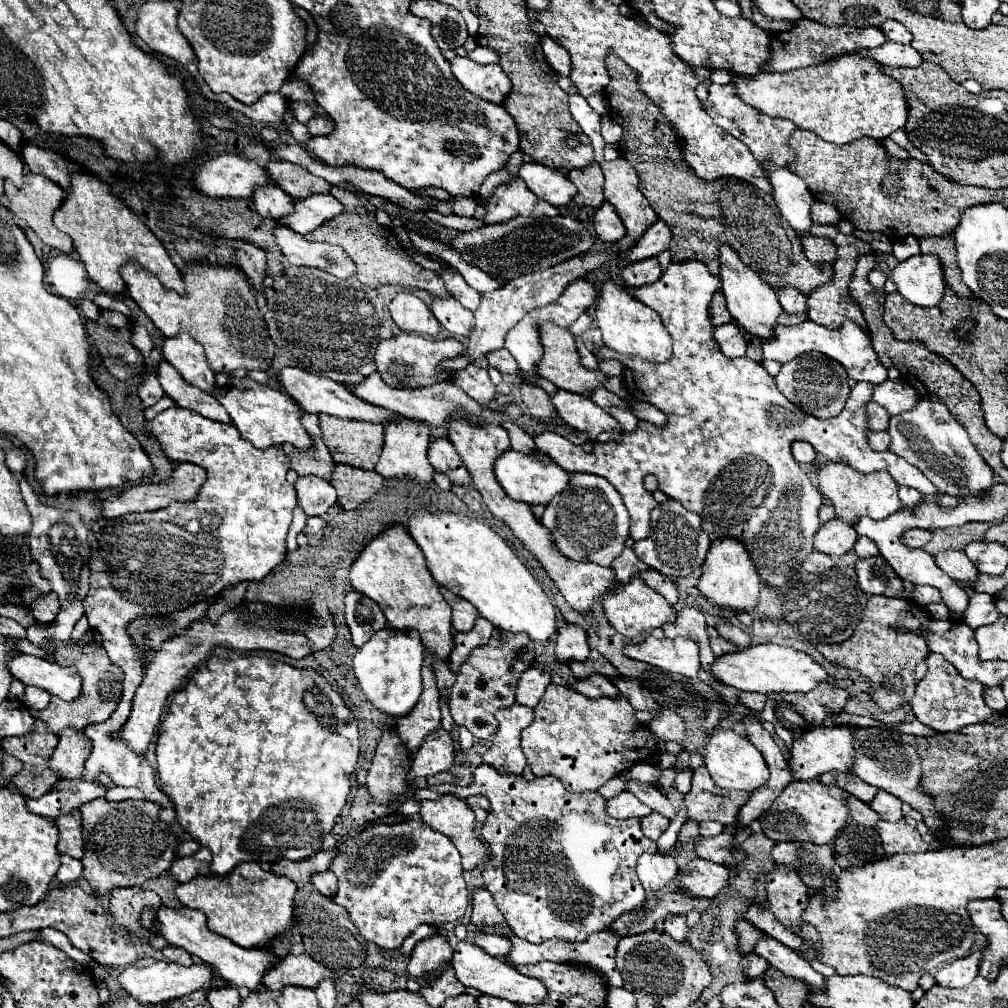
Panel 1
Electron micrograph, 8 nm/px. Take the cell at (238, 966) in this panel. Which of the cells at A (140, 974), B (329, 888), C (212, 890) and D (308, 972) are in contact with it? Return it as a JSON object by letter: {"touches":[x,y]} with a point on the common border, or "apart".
{"A":{"touches":[211,967]},"B":"apart","C":{"touches":[221,934]},"D":{"touches":[267,971]}}

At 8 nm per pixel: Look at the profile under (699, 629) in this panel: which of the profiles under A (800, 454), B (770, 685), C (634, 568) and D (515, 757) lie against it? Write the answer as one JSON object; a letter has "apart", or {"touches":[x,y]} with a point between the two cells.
{"A":"apart","B":{"touches":[710,670]},"C":"apart","D":"apart"}

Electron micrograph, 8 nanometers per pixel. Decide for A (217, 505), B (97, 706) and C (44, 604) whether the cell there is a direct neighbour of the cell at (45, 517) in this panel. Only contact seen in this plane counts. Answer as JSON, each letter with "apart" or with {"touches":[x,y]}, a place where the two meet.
{"A":{"touches":[88,580]},"B":{"touches":[58,647]},"C":{"touches":[58,610]}}

